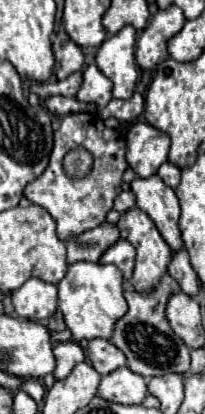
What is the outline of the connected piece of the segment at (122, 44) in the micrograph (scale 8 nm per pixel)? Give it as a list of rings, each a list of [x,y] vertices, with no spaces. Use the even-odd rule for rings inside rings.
[[[123,26],[117,34],[107,36],[95,50],[95,64],[111,80],[113,98],[127,100],[133,94],[137,82],[135,38],[137,30],[133,26]]]

